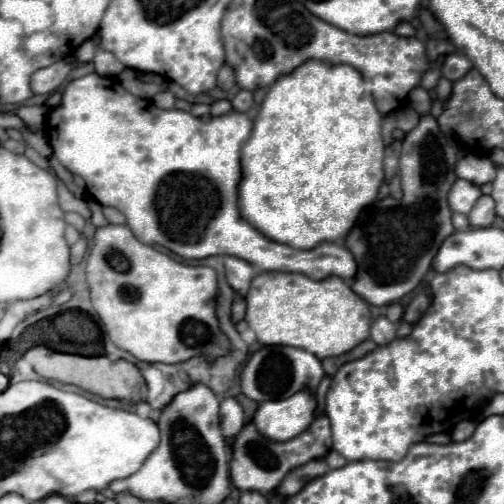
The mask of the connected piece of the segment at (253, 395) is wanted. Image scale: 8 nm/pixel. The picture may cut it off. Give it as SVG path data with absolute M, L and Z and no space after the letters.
M264 346L250 356L248 364L240 374L240 386L244 396L256 402L284 400L294 396L300 390L310 390L312 394L316 394L316 388L322 376L324 376L322 364L314 354L300 348L290 348L290 346Z

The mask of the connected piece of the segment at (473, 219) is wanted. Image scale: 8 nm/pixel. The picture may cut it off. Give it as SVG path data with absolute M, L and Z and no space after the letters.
M480 196L478 204L474 204L474 208L468 214L468 222L474 228L490 226L494 218L496 218L496 214L494 214L494 200L490 196Z

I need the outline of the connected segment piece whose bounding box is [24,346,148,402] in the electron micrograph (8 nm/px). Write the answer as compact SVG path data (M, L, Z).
M36 346L26 352L28 362L32 368L46 380L56 380L62 384L74 384L90 394L96 394L100 398L116 398L116 400L128 400L128 402L146 402L148 390L146 382L140 374L140 370L126 360L108 360L106 356L96 358L84 358L84 356L62 356L60 352L50 352L46 346Z

